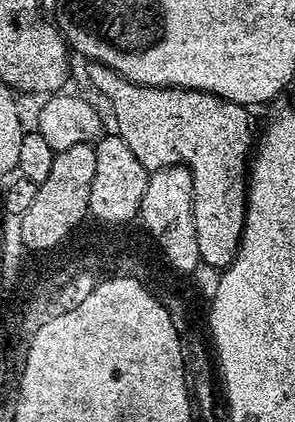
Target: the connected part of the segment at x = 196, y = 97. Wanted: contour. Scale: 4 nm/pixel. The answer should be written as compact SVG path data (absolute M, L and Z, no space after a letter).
M92 63L87 67L93 87L112 104L112 113L116 116L115 132L129 145L142 167L155 171L171 165L183 165L190 171L194 223L201 262L216 269L215 271L227 269L229 263L236 258L236 248L240 246L240 236L244 230L246 170L250 165L250 150L254 145L249 110L233 101L224 101L213 93L203 93L201 89L134 85L109 65Z

